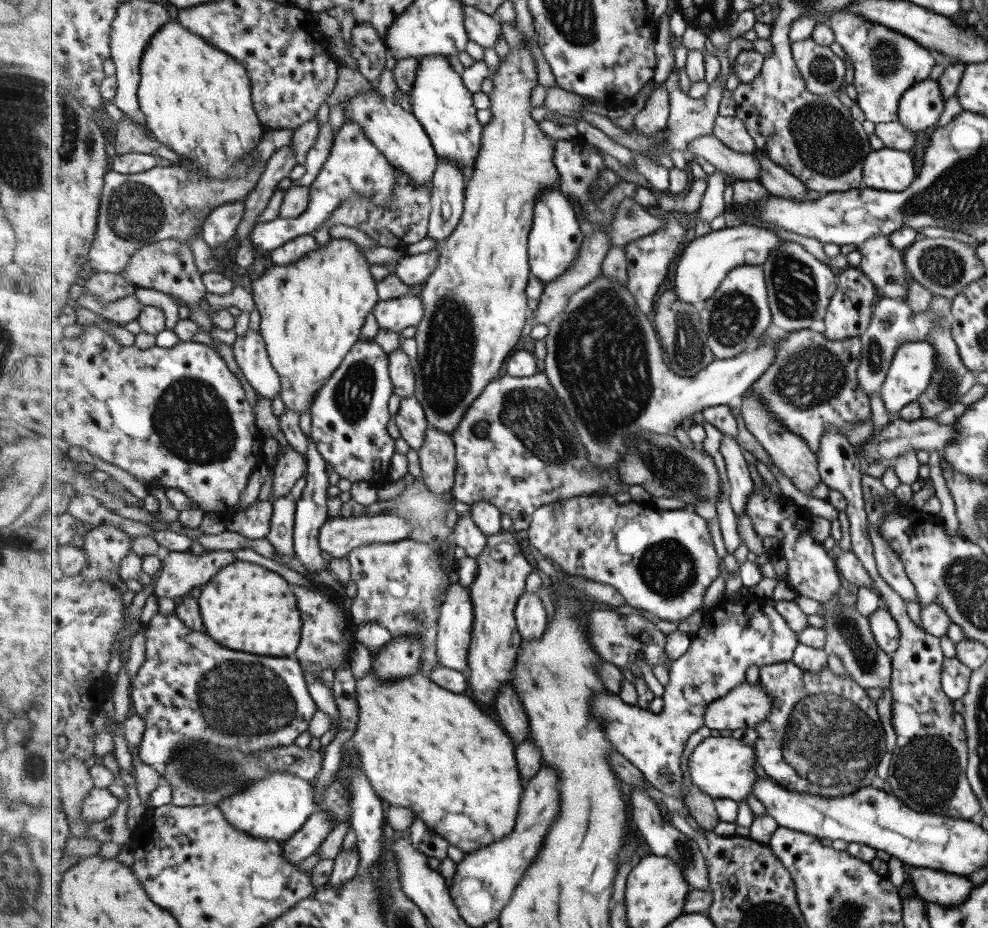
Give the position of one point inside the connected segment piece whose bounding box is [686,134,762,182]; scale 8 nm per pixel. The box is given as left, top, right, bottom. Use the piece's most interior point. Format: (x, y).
(743, 166)

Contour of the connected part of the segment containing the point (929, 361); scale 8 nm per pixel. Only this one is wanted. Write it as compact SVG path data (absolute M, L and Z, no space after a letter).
M927 340L902 342L894 350L890 365L883 379L879 396L886 412L897 412L908 402L913 402L924 392L934 369L934 350Z

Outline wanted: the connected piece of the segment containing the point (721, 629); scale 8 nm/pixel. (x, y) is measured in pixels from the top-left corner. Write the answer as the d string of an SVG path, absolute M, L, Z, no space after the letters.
M747 592L746 595L739 596L737 599L724 599L724 601L717 605L715 610L711 615L711 622L707 626L701 627L694 636L691 636L691 643L687 651L681 655L677 660L675 660L670 669L670 683L665 687L665 691L662 695L664 701L664 709L656 714L655 716L650 715L649 712L643 710L638 705L633 706L628 702L625 702L618 694L615 693L601 693L594 698L593 704L593 715L600 720L601 726L603 727L606 737L614 744L614 748L619 751L625 758L628 758L639 770L643 771L646 779L661 792L666 795L674 796L675 798L680 798L685 801L686 792L681 793L681 788L683 788L683 770L681 770L681 752L685 752L685 746L687 746L687 740L689 736L695 734L695 730L703 728L706 726L705 714L709 709L709 706L716 699L723 698L727 693L730 693L733 688L743 684L747 680L747 668L749 666L756 665L761 668L765 665L777 664L778 662L793 661L794 654L796 653L796 648L799 646L800 639L798 634L789 626L788 620L775 608L773 598L767 596L757 596L753 592Z

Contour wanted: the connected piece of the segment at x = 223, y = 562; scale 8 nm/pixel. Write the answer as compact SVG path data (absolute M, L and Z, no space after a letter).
M204 550L202 555L189 551L170 551L163 559L164 568L155 580L156 597L181 598L193 588L202 588L223 568L235 563L233 552Z

